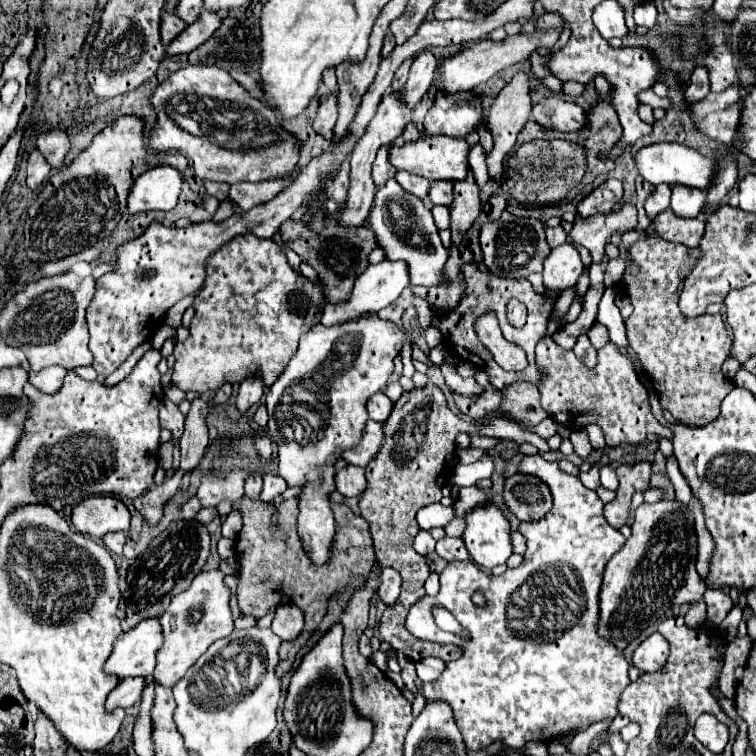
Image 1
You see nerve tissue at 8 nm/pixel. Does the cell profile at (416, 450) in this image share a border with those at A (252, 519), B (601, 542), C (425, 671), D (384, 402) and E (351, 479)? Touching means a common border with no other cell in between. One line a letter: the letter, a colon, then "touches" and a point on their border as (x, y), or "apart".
A: touches (371, 537)
B: touches (410, 631)
C: touches (433, 657)
D: touches (390, 413)
E: touches (366, 482)

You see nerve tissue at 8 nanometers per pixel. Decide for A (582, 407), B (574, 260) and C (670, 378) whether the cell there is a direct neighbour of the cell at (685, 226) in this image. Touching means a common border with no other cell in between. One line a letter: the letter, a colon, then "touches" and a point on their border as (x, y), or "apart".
A: apart
B: apart
C: touches (671, 240)

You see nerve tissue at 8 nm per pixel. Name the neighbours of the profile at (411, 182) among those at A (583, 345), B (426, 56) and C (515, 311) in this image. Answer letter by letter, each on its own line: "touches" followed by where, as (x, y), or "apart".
A: apart
B: apart
C: apart

